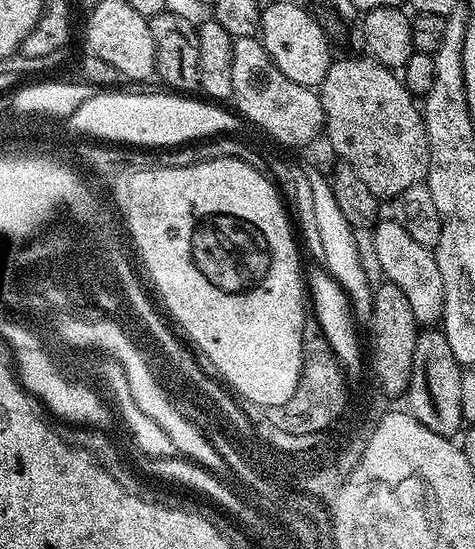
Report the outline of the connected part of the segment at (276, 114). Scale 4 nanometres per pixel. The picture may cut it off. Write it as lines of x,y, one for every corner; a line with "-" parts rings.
259,36
233,40
232,78
234,87
231,100
236,101
235,112
245,122
253,121
262,132
269,133
284,145
303,147
321,136
326,125
326,114
319,92
315,88
294,83
294,79
286,79
286,75
282,75
282,71
272,64

